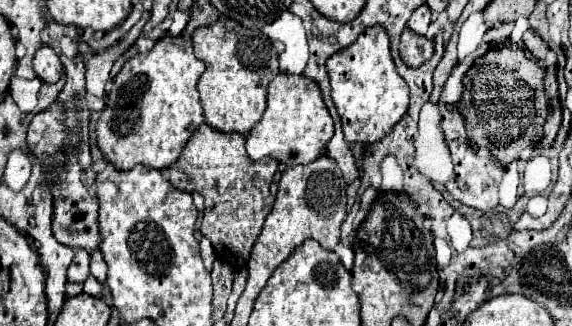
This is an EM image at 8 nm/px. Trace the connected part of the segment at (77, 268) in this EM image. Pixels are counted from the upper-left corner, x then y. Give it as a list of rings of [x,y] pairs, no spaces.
[[[76,250],[76,256],[74,256],[74,260],[72,260],[70,268],[68,268],[68,280],[82,284],[90,274],[88,266],[90,266],[88,252],[86,250]]]

